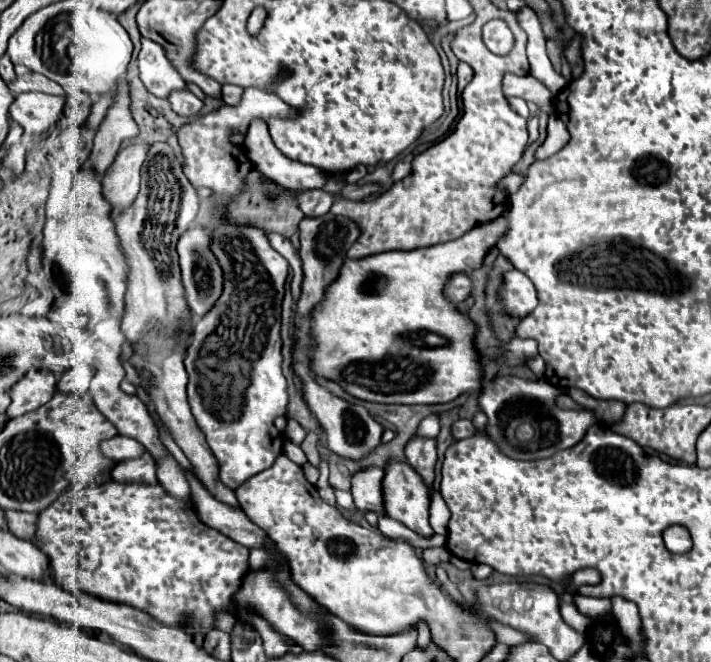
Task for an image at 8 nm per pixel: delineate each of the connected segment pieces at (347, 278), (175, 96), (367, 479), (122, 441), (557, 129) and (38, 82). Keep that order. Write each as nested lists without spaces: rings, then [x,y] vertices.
[[[506,219],[476,225],[462,237],[414,251],[386,251],[360,259],[346,259],[338,277],[326,289],[326,297],[312,311],[312,339],[314,349],[310,353],[310,369],[316,377],[336,381],[346,393],[362,401],[372,403],[406,403],[406,405],[430,405],[448,403],[460,393],[478,391],[482,387],[478,355],[472,347],[474,325],[472,321],[454,309],[444,295],[444,283],[452,273],[468,273],[482,265],[482,259],[490,247],[506,231]]]
[[[188,89],[172,91],[168,101],[172,103],[172,109],[178,115],[186,115],[186,117],[192,117],[192,115],[196,115],[202,109],[202,101],[194,93],[190,93]]]
[[[366,469],[352,479],[352,497],[360,511],[374,511],[386,515],[384,497],[382,497],[382,479],[374,479],[374,469]]]
[[[116,435],[116,437],[108,439],[108,441],[102,441],[102,453],[112,461],[126,461],[126,459],[142,457],[144,455],[144,447],[136,439],[130,439],[130,437],[124,437],[124,435]]]
[[[552,115],[550,121],[548,121],[548,137],[546,141],[536,149],[534,153],[534,159],[536,161],[542,161],[546,157],[552,157],[556,151],[560,151],[566,143],[568,143],[568,131],[566,131],[566,125],[556,117]]]
[[[26,73],[26,75],[18,75],[12,83],[10,83],[10,91],[12,93],[20,93],[20,91],[42,91],[42,93],[50,93],[50,95],[64,95],[64,89],[46,79],[40,73]]]

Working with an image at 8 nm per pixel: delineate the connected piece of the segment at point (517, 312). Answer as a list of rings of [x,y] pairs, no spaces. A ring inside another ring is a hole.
[[[518,269],[502,273],[502,285],[498,291],[500,303],[508,317],[526,317],[538,307],[538,293],[526,273]]]

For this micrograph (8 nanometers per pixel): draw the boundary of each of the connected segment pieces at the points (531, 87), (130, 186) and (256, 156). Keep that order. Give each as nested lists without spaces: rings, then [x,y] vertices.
[[[508,73],[503,78],[503,92],[506,97],[522,97],[526,101],[532,101],[538,105],[542,113],[552,113],[552,93],[550,89],[536,81],[532,75],[527,74],[524,77]]]
[[[128,145],[118,151],[110,171],[100,177],[104,197],[114,209],[124,209],[134,201],[140,189],[140,167],[146,159],[148,145]]]
[[[262,119],[250,123],[244,147],[252,165],[282,187],[318,189],[326,183],[326,177],[314,165],[288,159],[282,151],[278,151],[268,133],[268,125]]]

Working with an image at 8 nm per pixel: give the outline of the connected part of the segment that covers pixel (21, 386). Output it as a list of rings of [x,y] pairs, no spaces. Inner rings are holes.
[[[48,369],[26,373],[26,377],[22,377],[22,381],[18,381],[18,385],[14,385],[10,391],[12,403],[6,409],[6,415],[14,419],[48,403],[56,393],[56,381],[58,377]]]

